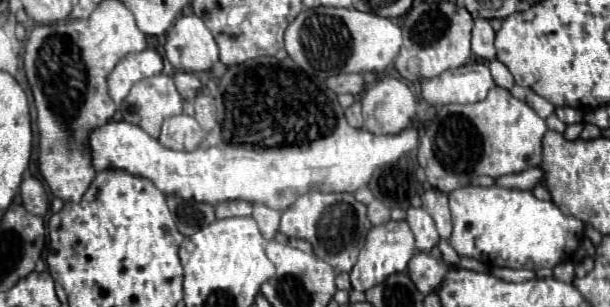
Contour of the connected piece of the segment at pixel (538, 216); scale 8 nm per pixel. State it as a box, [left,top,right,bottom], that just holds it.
[449,185,583,269]

